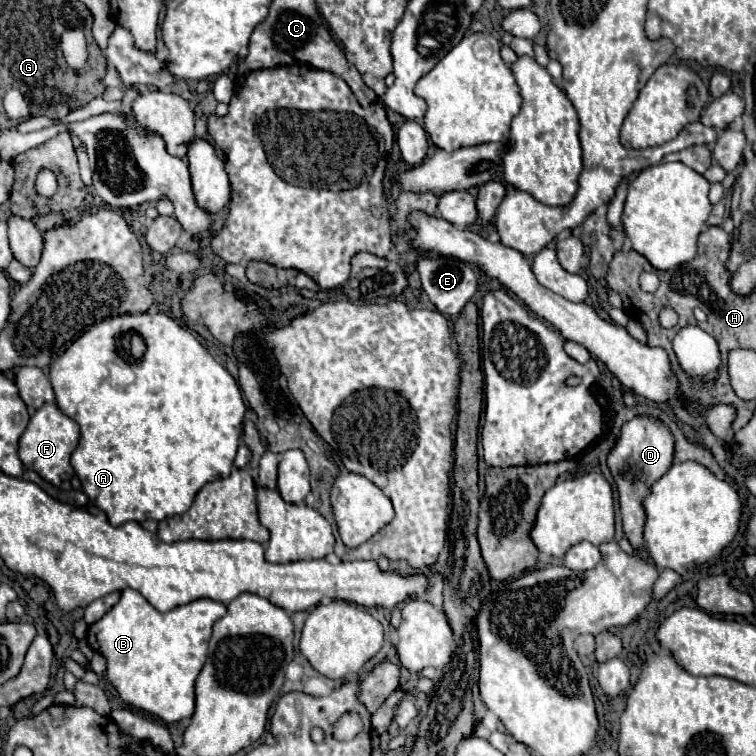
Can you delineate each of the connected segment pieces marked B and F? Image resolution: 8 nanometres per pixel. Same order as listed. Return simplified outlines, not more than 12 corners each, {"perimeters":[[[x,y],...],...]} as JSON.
{"perimeters":[[[138,591],[88,627],[126,703],[176,723],[226,605]],[[42,405],[20,437],[20,461],[52,485],[72,479],[80,427]]]}

